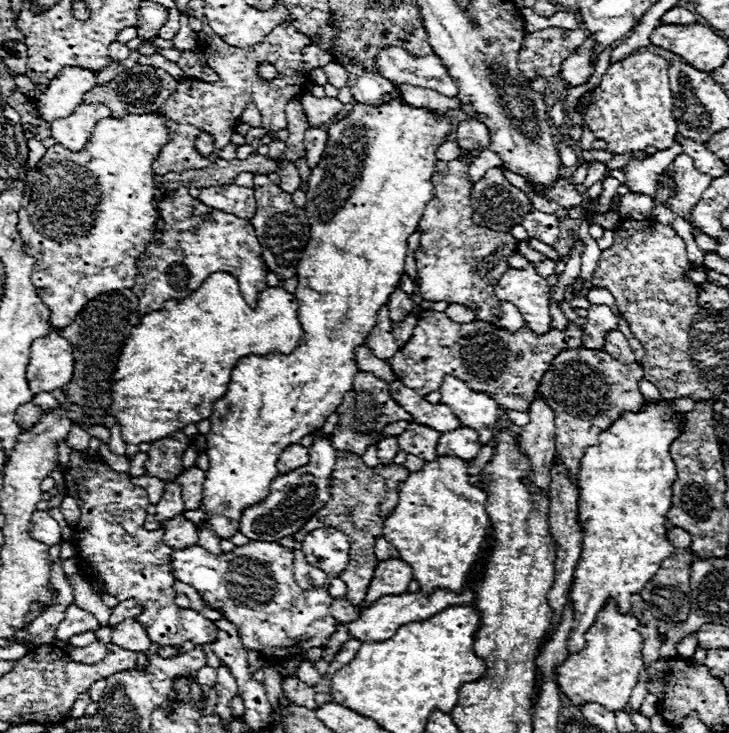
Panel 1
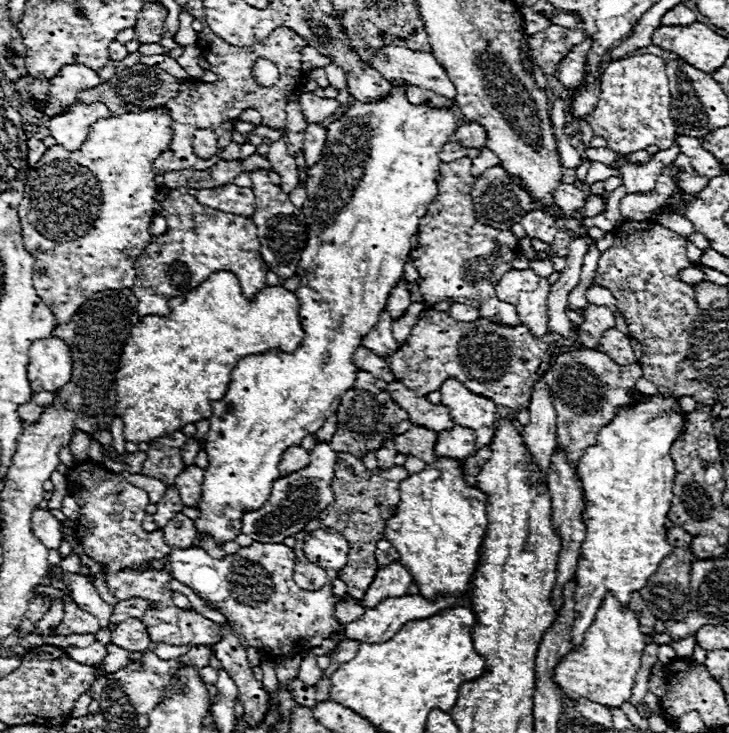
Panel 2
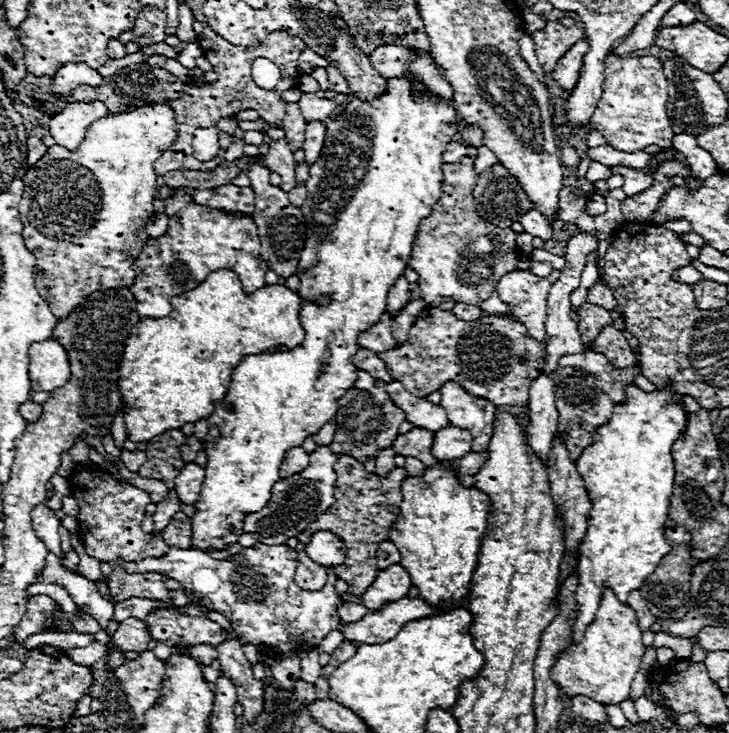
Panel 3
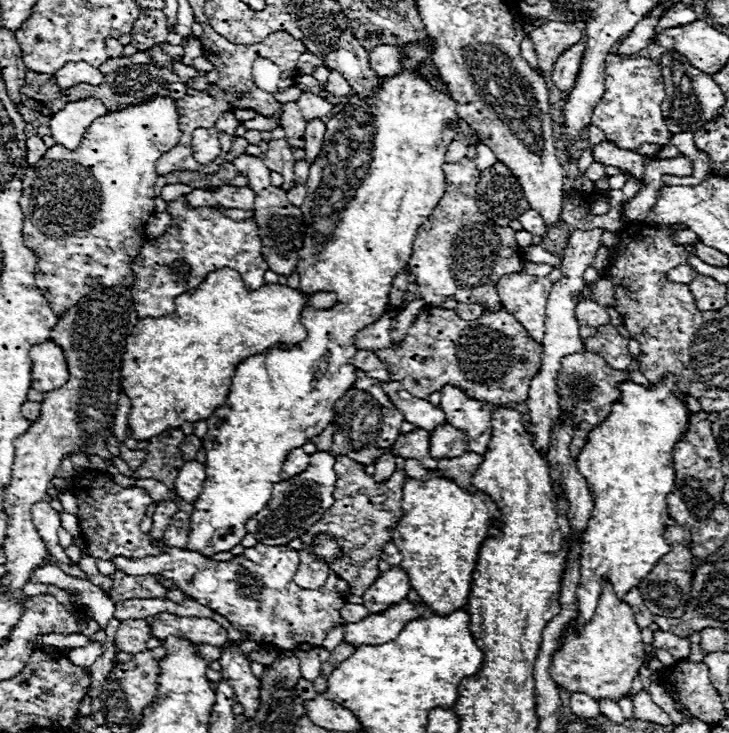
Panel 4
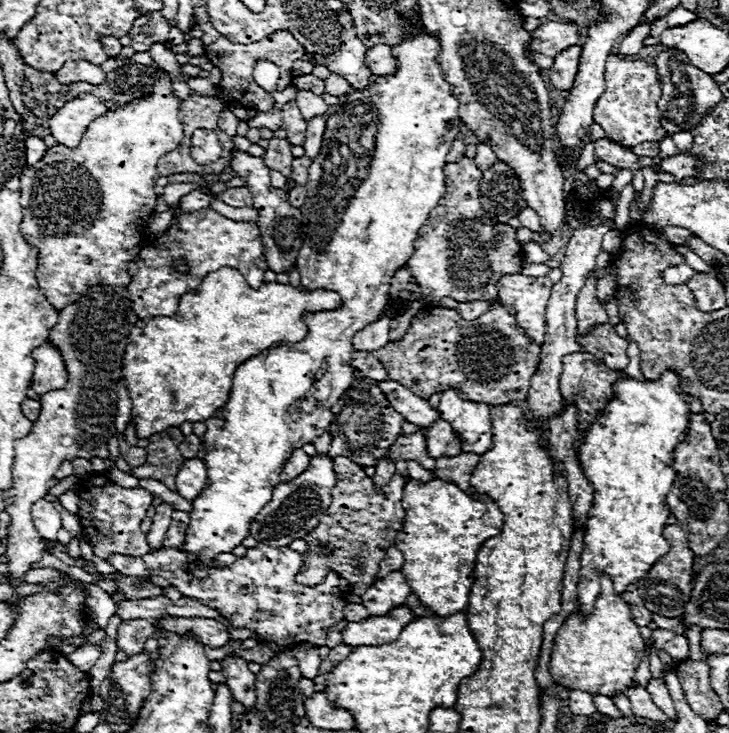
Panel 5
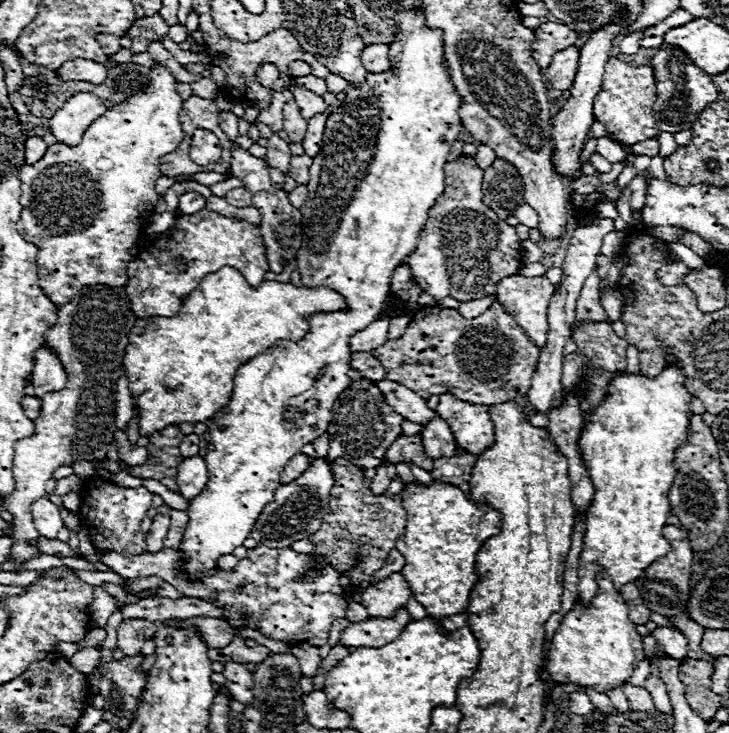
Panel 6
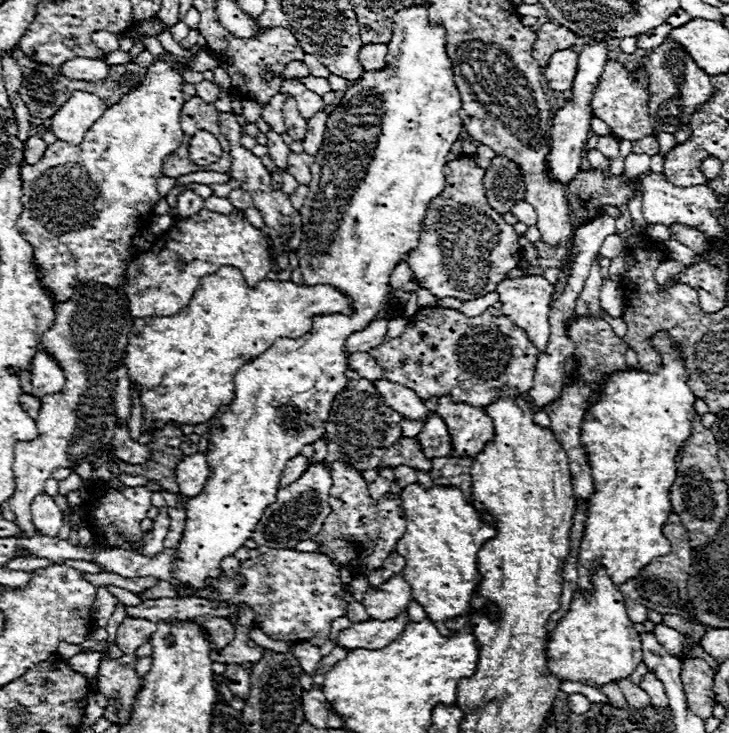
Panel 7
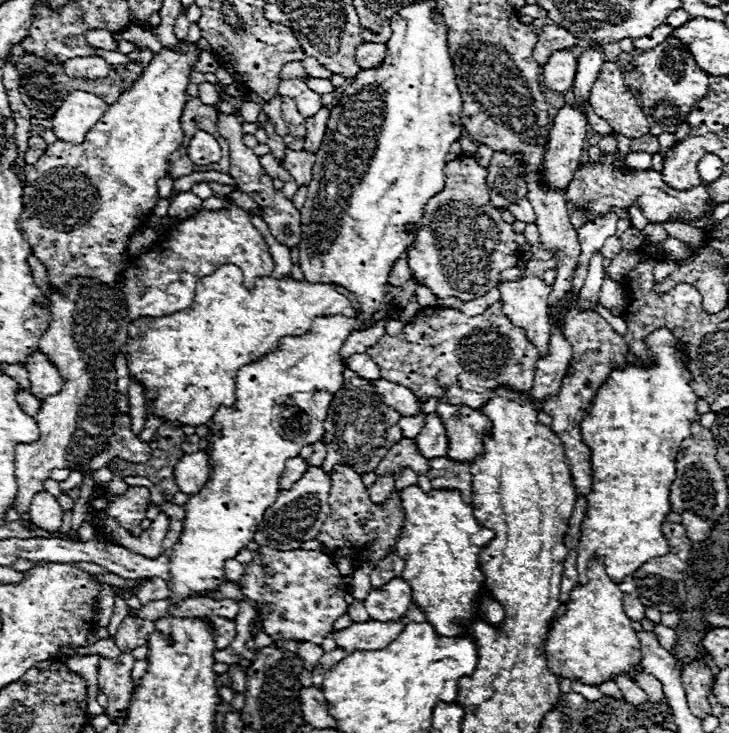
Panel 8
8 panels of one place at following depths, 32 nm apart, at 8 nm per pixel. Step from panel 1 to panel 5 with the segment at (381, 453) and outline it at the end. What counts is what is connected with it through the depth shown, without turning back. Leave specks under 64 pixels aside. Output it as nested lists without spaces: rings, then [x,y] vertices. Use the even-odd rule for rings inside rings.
[[[386,454],[382,456],[382,460],[376,464],[376,474],[374,474],[374,484],[376,488],[382,488],[388,484],[388,480],[394,476],[396,468],[394,468],[394,460]]]

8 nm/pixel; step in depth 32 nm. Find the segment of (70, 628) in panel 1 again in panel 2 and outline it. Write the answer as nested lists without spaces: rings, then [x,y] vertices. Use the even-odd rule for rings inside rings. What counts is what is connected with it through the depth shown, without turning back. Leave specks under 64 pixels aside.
[[[66,600],[64,602],[64,620],[62,624],[56,628],[56,634],[58,636],[70,636],[70,634],[86,634],[86,632],[92,632],[96,634],[100,630],[98,626],[98,620],[80,610],[72,600]]]

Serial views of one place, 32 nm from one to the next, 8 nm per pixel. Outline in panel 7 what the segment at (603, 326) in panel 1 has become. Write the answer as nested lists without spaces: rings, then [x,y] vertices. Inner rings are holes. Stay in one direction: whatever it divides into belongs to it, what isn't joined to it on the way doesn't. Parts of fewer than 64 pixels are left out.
[[[594,260],[592,270],[584,282],[584,288],[578,296],[576,302],[576,316],[600,316],[602,318],[602,308],[600,308],[600,288],[602,288],[602,276],[600,276],[600,264]]]

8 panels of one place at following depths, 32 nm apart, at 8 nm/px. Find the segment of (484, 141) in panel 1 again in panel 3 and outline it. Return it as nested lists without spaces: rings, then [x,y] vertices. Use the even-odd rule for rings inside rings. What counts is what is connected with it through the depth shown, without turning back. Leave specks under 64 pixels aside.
[[[466,126],[466,128],[462,128],[460,132],[458,132],[458,136],[464,140],[464,144],[466,146],[474,146],[474,148],[480,148],[482,144],[484,144],[484,140],[482,140],[482,130],[480,128],[476,128],[476,126]]]

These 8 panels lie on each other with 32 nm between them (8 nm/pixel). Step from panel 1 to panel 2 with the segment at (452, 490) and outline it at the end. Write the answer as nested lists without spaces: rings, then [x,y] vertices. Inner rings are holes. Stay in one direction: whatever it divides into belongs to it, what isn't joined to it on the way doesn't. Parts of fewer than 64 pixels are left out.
[[[438,458],[434,464],[426,464],[422,472],[410,474],[404,482],[400,482],[400,504],[396,508],[396,514],[386,524],[384,538],[392,542],[392,546],[400,552],[400,562],[408,566],[412,580],[418,584],[422,596],[432,600],[438,592],[462,596],[468,590],[488,528],[486,500],[488,496],[480,492],[480,488],[466,484],[458,458]]]

